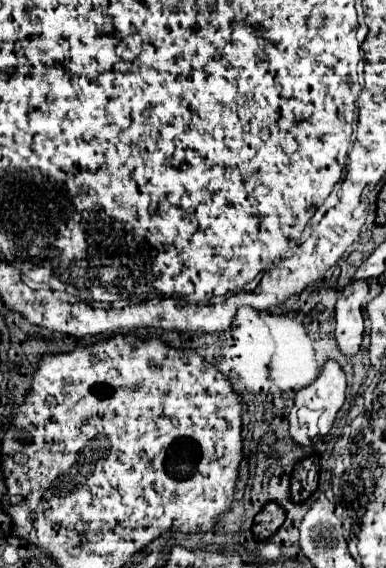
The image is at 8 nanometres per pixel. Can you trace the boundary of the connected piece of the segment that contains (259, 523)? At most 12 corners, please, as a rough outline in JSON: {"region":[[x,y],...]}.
{"region":[[270,501],[256,515],[256,539],[272,537],[286,519],[286,511]]}

